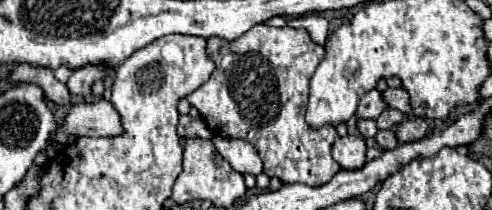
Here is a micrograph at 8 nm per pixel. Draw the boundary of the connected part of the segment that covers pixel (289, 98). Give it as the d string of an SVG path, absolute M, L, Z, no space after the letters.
M257 24L233 42L221 38L209 38L207 52L217 68L203 86L199 86L195 92L187 96L187 100L191 102L191 106L199 110L199 114L203 116L203 120L207 122L209 130L215 136L241 138L251 142L265 164L265 174L269 178L273 176L279 178L283 184L301 182L307 186L323 186L341 170L341 166L331 158L331 146L337 138L335 128L333 126L311 128L305 122L305 112L309 102L309 82L319 62L325 56L323 46L317 46L309 38L307 30L289 28L289 26L273 28L267 24Z

